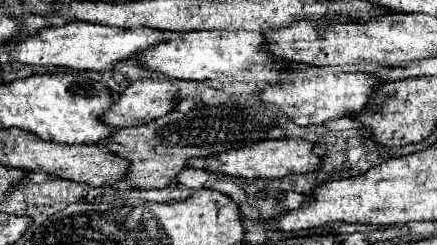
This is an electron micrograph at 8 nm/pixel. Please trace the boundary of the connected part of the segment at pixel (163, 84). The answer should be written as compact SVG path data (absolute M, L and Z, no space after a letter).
M139 80L129 84L123 94L101 116L101 122L113 128L139 126L165 116L175 106L177 86L169 80Z

